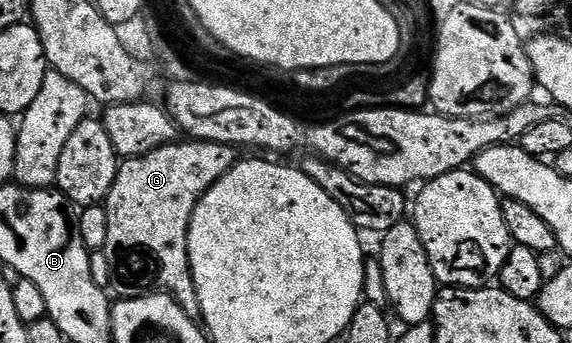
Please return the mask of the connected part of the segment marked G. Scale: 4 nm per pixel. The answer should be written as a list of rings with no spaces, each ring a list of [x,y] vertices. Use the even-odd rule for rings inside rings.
[[[179,139],[169,145],[148,151],[139,157],[127,157],[119,164],[118,174],[112,183],[112,191],[108,191],[105,199],[106,214],[108,215],[108,239],[106,240],[106,248],[104,250],[108,259],[108,267],[110,268],[110,284],[111,290],[118,292],[119,298],[123,297],[140,297],[143,293],[150,290],[158,290],[163,293],[169,293],[176,299],[176,303],[180,303],[180,307],[184,307],[184,311],[195,319],[201,318],[202,308],[200,307],[200,299],[196,291],[196,283],[192,275],[192,267],[190,266],[190,220],[196,211],[196,207],[200,203],[200,199],[216,184],[223,175],[229,171],[240,160],[239,150],[233,145],[225,145],[224,143],[212,143],[211,141],[196,141],[193,139]]]

